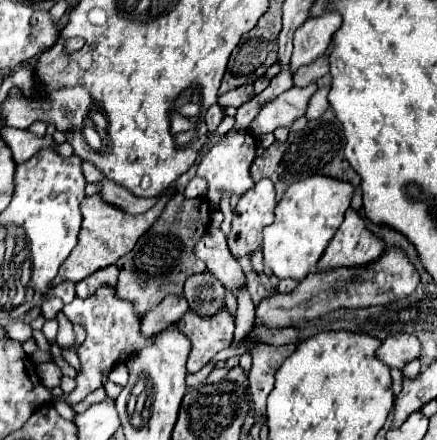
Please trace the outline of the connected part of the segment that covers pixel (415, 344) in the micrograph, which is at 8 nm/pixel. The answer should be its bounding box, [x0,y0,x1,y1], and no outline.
[377,333,421,369]

